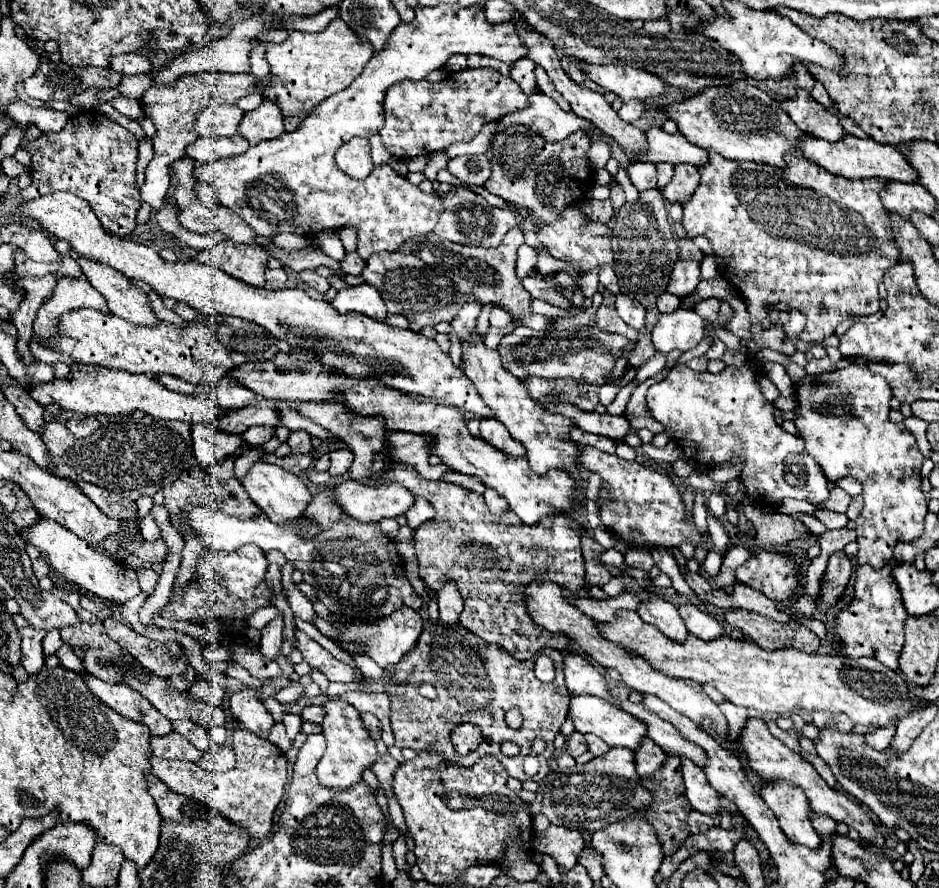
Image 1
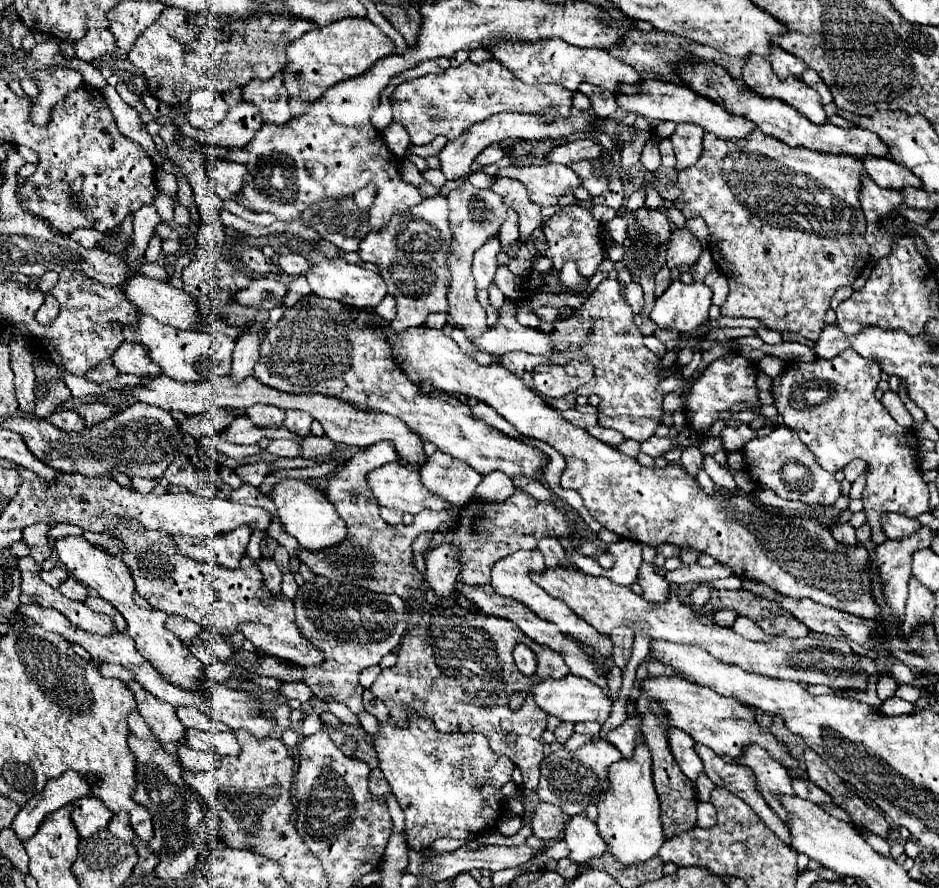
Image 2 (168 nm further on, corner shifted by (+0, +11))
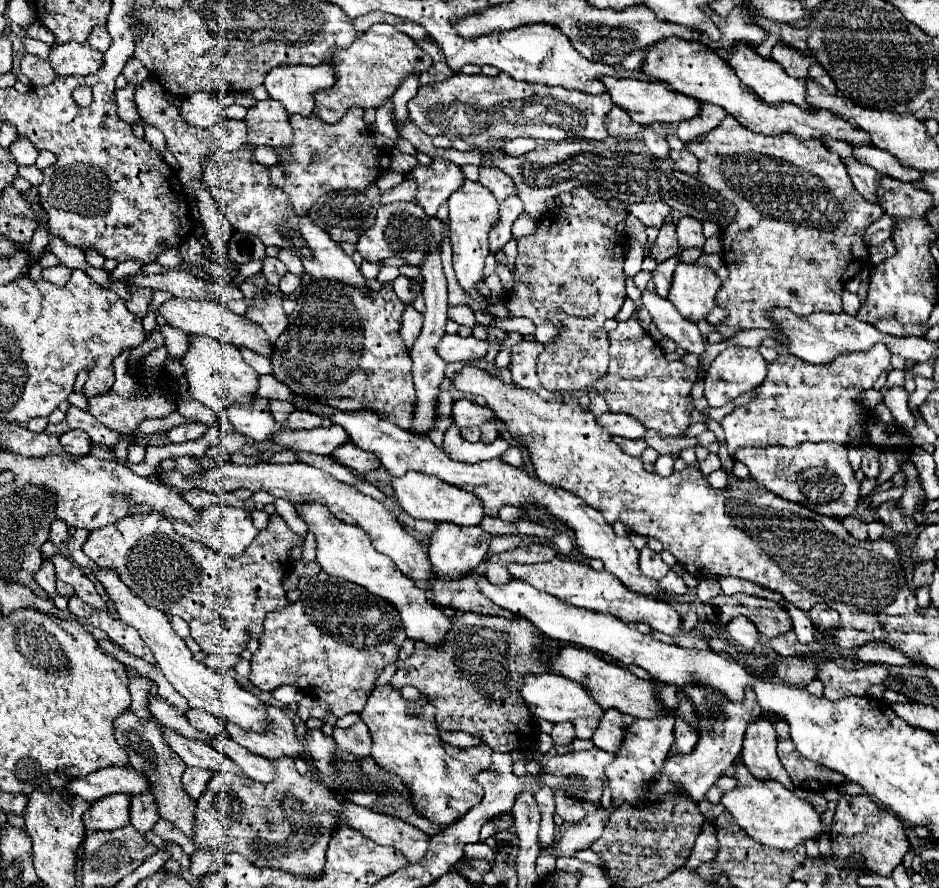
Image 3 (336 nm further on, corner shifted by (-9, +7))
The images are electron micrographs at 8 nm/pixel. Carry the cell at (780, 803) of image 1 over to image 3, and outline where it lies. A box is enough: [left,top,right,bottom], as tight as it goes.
[741,716,795,790]

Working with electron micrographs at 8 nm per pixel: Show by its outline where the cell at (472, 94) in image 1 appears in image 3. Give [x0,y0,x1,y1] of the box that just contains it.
[409,72,613,146]

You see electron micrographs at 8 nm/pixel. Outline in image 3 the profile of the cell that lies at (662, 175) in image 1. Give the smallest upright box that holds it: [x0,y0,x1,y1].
[669,150,699,174]

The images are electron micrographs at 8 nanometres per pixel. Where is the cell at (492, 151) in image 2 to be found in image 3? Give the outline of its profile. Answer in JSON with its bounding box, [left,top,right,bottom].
[505,138,537,156]

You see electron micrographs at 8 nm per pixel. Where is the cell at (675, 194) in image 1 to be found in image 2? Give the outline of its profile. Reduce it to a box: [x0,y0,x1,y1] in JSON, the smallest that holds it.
[670,124,702,174]

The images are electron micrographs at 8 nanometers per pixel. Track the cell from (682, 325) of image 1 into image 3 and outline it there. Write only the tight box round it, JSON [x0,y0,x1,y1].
[667,262,721,320]

